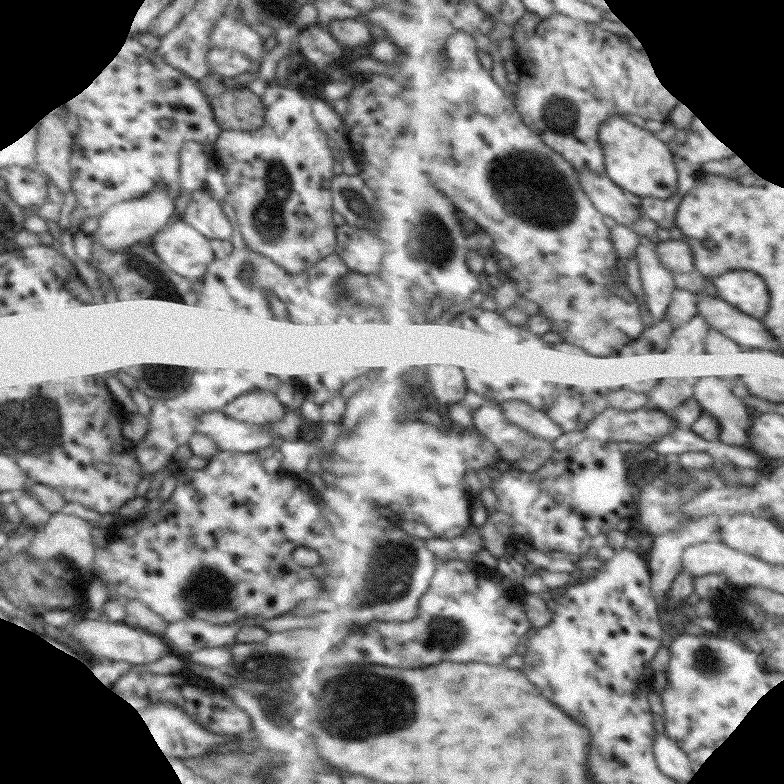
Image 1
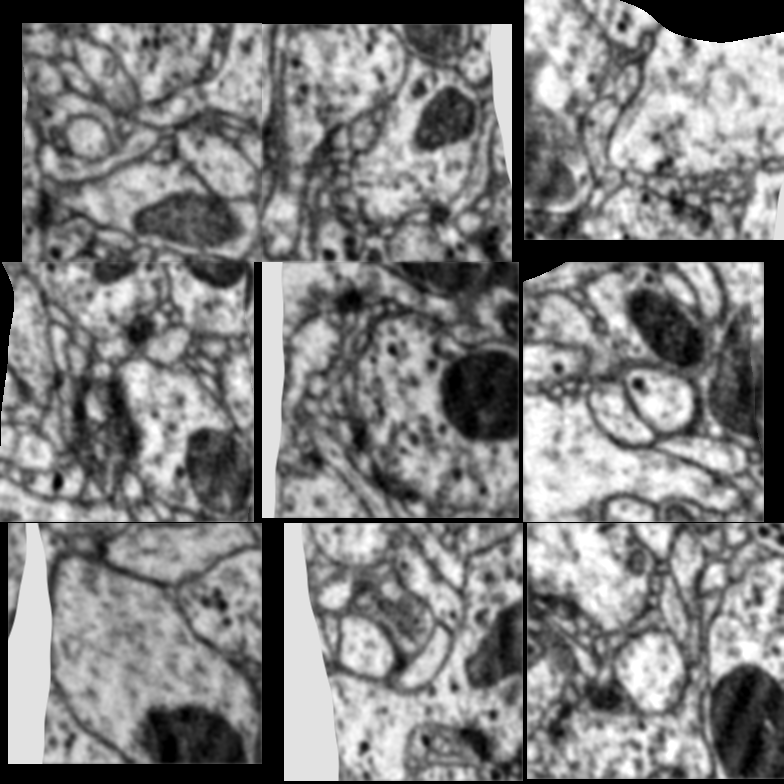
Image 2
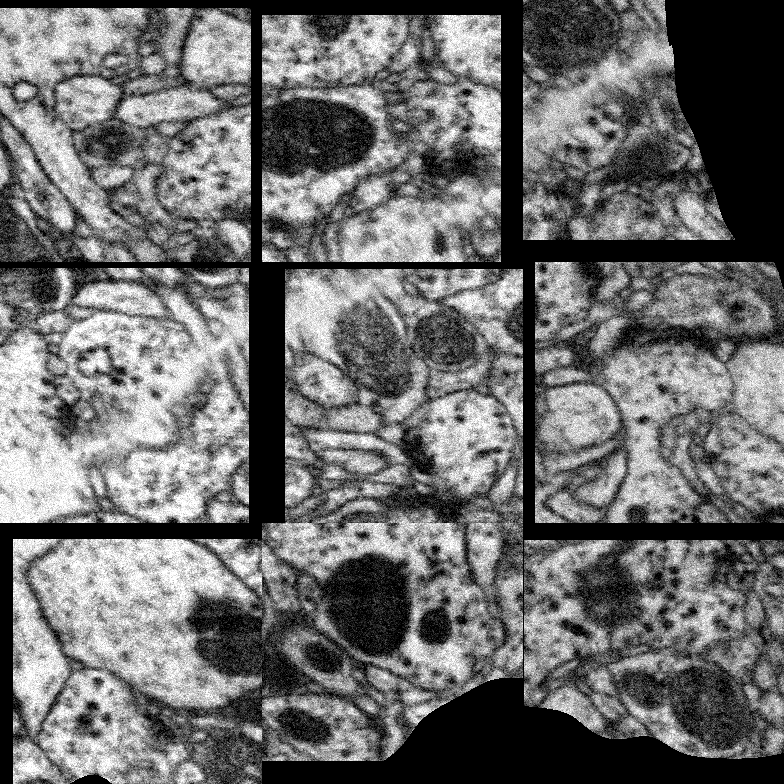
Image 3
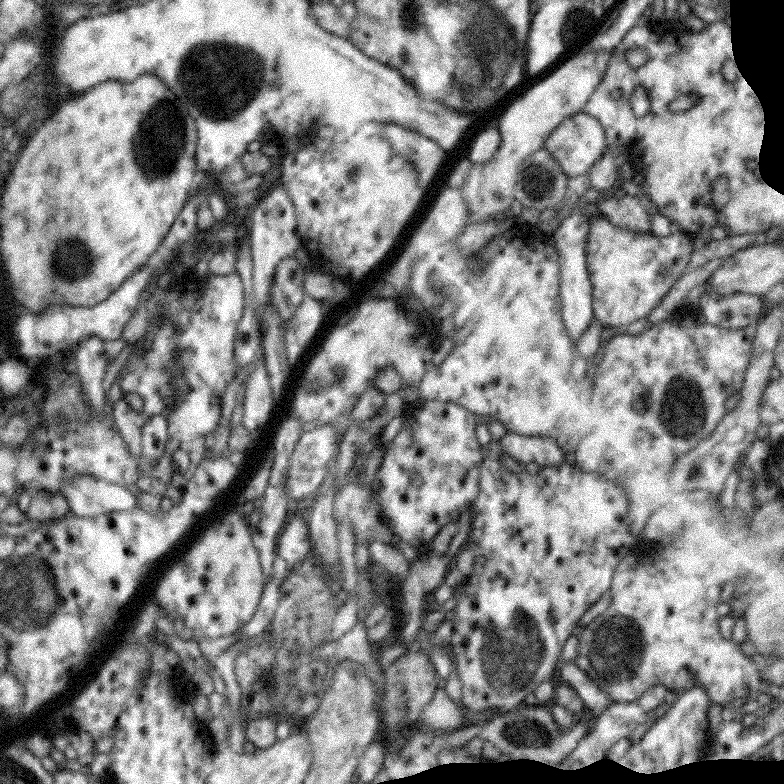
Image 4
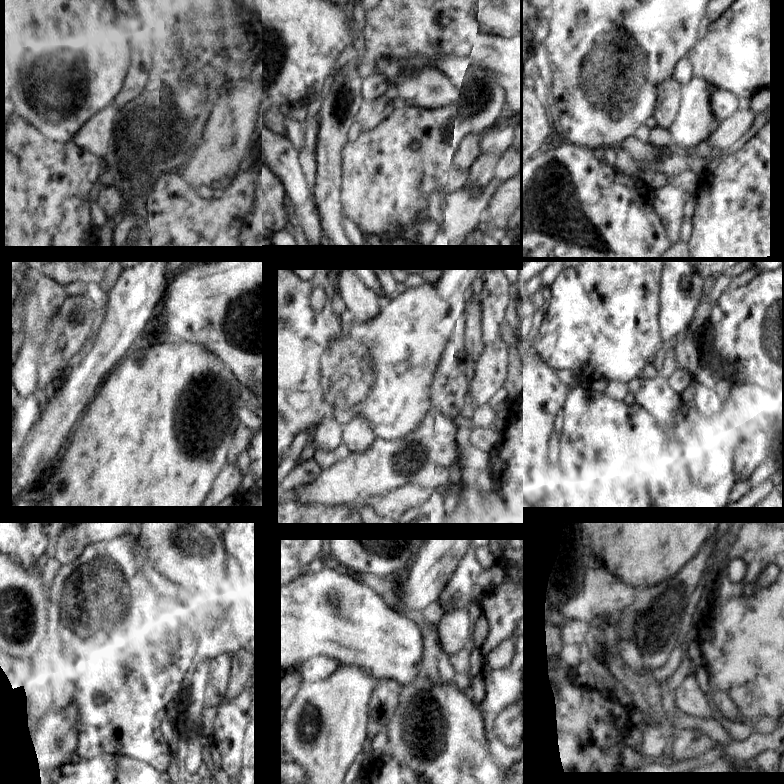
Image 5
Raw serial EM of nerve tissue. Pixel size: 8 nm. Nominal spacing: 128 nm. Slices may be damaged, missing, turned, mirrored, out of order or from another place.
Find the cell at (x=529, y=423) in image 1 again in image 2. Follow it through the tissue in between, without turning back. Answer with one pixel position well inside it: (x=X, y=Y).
(x=85, y=138)

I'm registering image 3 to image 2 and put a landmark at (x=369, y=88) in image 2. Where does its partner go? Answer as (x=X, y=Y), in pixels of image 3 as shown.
(x=432, y=255)

